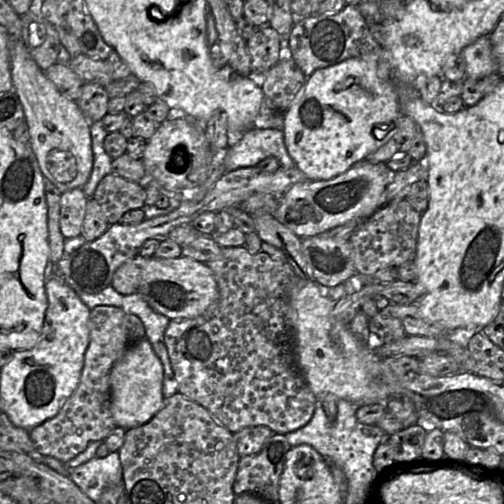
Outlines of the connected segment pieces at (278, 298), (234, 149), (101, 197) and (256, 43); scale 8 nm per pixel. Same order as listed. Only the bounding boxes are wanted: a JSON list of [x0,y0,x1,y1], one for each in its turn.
[[165,246,317,435],[223,128,296,172],[92,173,146,225],[246,24,281,73]]

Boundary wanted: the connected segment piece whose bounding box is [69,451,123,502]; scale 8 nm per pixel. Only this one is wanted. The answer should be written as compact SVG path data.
M112 451L105 457L91 458L69 470L72 481L94 502L98 502L103 491L110 485L123 482L119 451Z

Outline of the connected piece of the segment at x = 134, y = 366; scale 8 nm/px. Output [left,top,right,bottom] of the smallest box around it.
[110,338,164,429]

